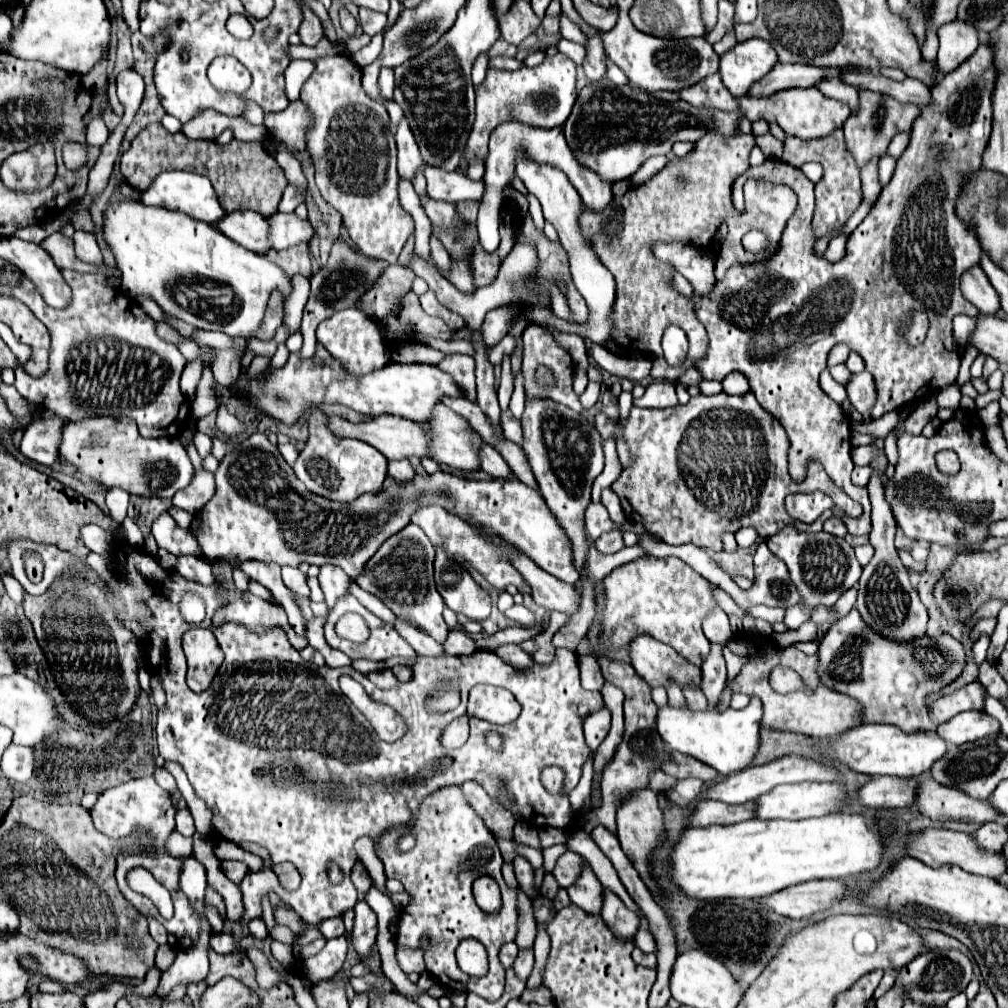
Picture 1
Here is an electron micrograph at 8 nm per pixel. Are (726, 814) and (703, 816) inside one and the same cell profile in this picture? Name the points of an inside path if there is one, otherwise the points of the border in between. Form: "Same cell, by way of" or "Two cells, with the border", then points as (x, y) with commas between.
Same cell, by way of (715, 812)

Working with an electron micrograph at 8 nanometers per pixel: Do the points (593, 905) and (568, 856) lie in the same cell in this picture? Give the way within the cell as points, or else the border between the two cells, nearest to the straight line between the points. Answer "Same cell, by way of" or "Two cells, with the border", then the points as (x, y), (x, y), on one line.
Two cells, with the border (567, 890), (569, 887), (572, 887), (577, 882), (577, 879), (581, 876), (581, 873), (583, 872), (583, 867), (586, 864)

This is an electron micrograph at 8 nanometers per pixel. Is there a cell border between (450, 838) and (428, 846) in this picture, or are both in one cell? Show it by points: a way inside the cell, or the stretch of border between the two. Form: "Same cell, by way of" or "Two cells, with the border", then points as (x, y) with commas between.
Same cell, by way of (440, 844)

